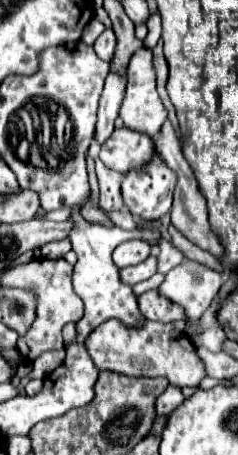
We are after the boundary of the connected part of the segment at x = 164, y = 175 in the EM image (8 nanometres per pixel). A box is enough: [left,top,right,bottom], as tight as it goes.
[122,156,176,222]

